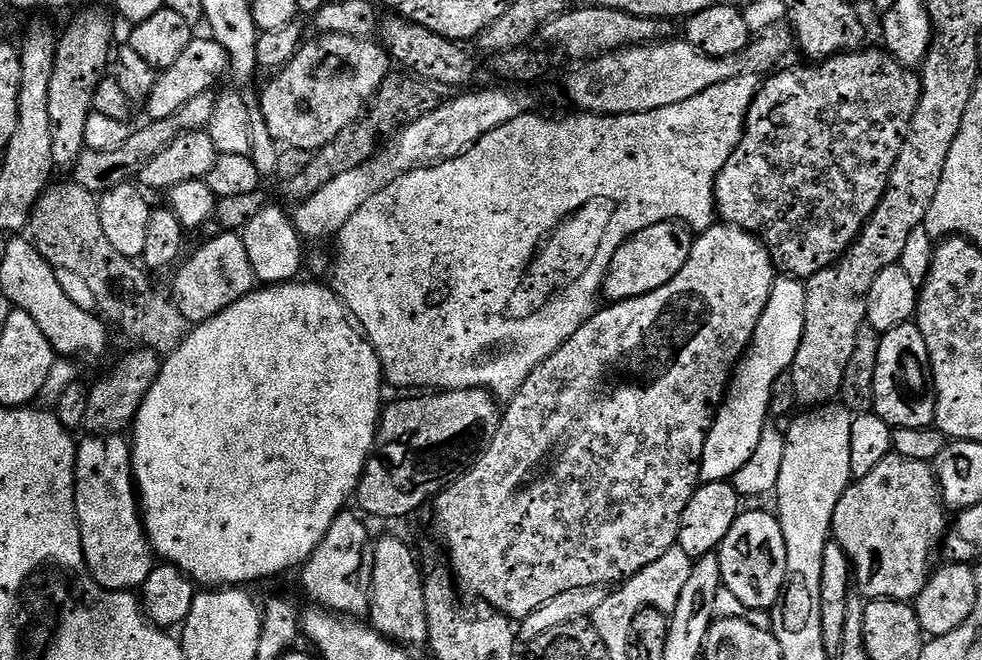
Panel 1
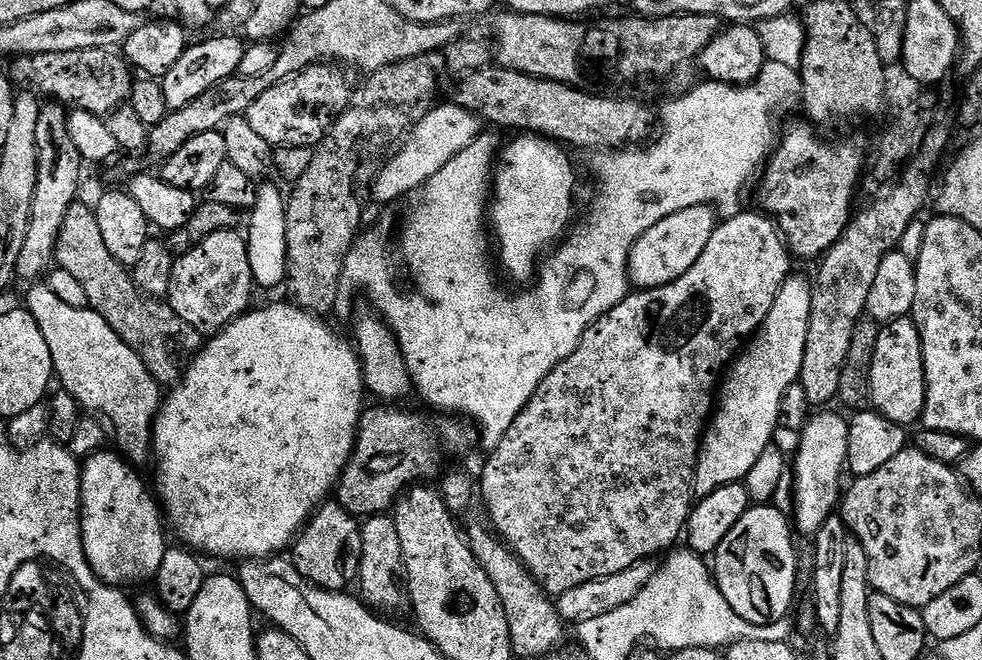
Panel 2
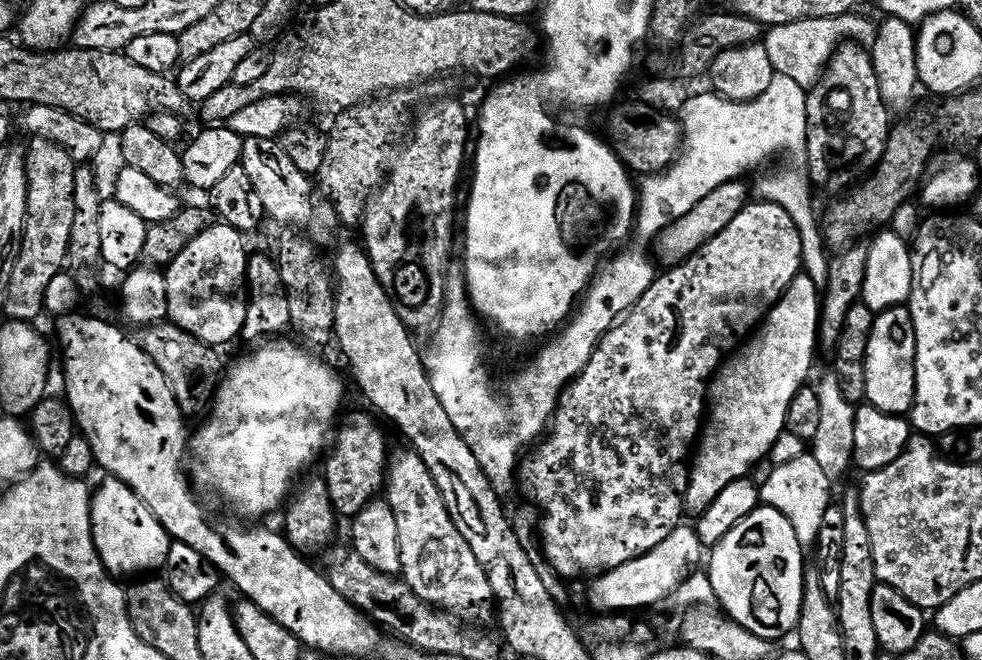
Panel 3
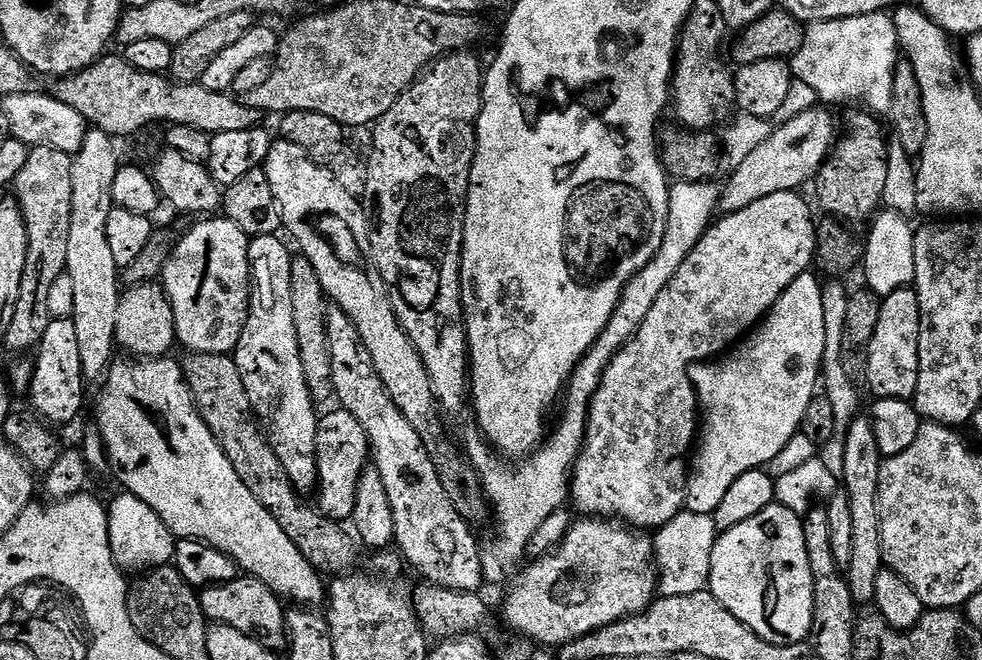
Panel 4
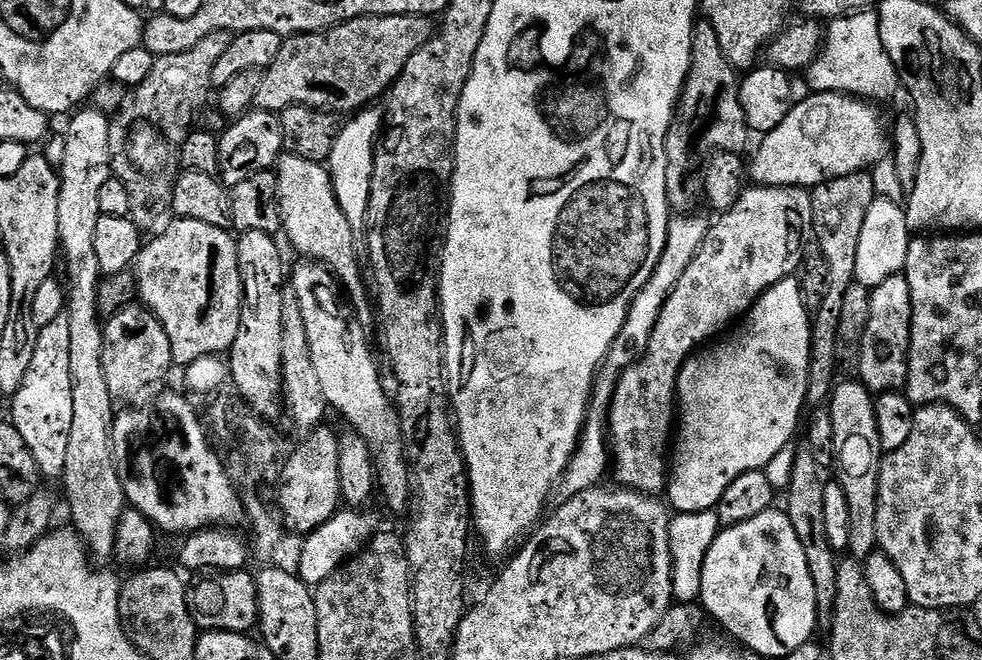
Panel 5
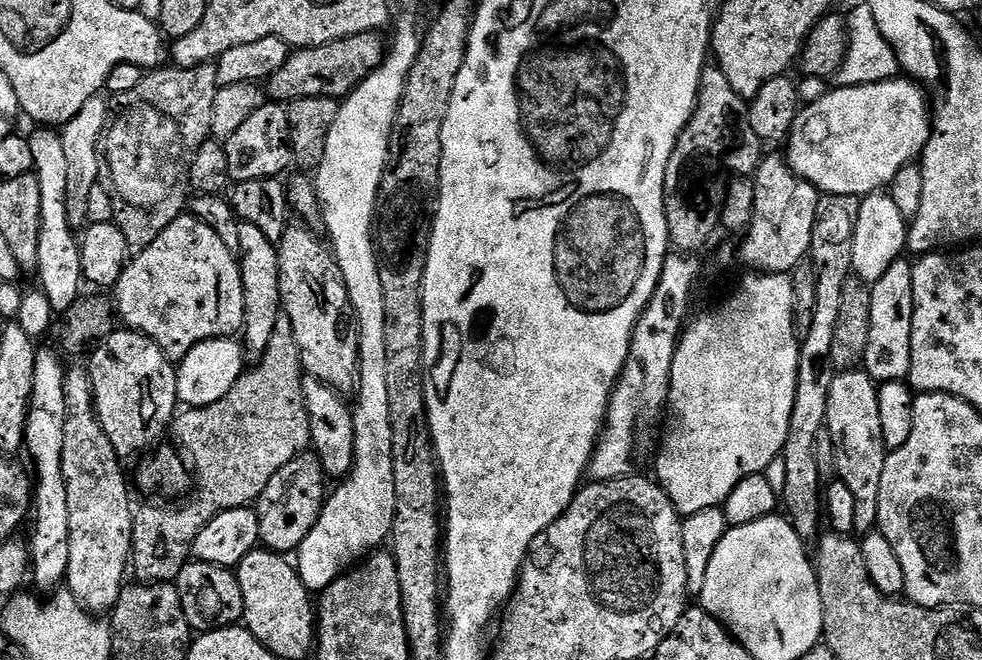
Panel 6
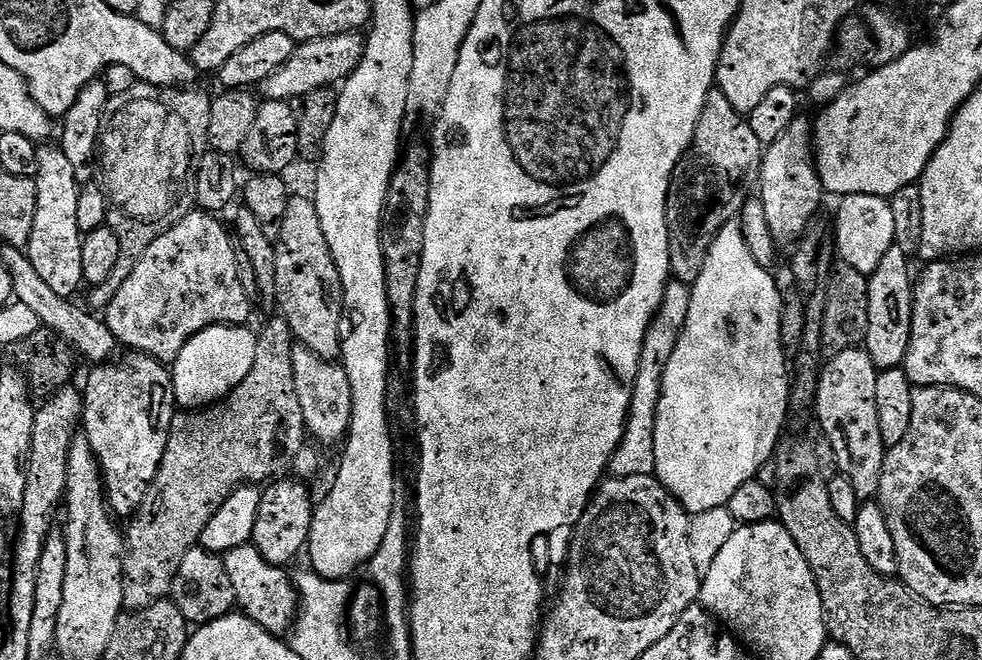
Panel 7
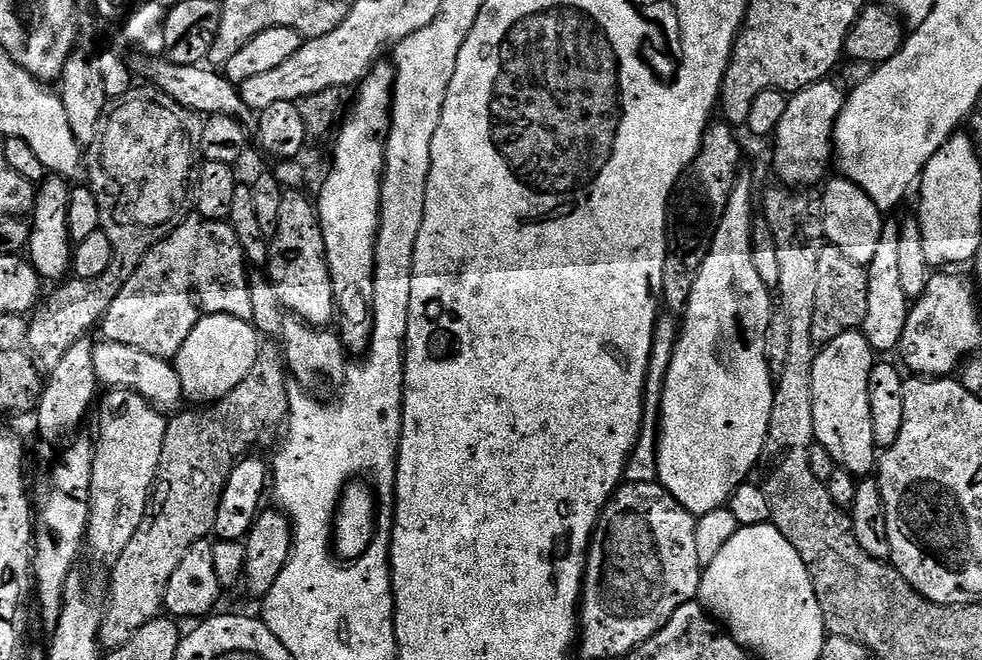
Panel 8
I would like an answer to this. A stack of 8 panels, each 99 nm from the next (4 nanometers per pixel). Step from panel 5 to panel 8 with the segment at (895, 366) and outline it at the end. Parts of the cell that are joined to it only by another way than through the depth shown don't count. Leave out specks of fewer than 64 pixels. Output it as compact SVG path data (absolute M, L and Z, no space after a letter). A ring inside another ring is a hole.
M896 222L884 225L884 237L880 240L878 254L874 254L871 264L867 265L868 285L870 286L870 306L866 306L863 334L870 342L873 353L895 353L900 346L900 339L906 330L910 301L906 290L902 290L902 277L898 267L898 238L900 226Z

